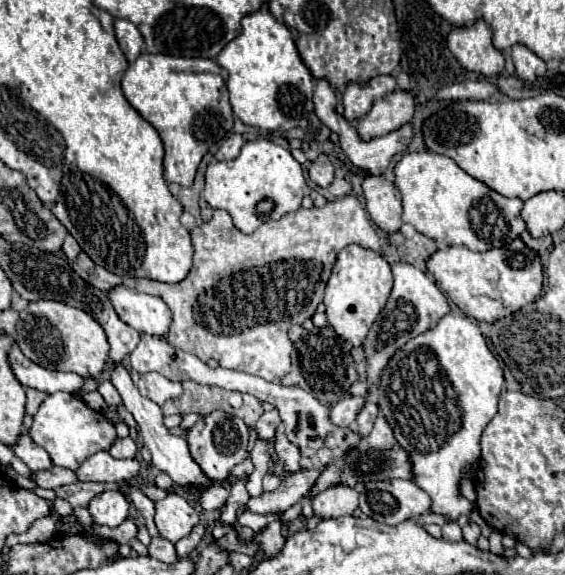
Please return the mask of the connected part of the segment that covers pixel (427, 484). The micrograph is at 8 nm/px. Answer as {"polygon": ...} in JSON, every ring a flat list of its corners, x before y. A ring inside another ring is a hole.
{"polygon":[[448,313,436,327,420,333,414,339,408,339,400,351,388,361,380,375,378,385,378,403,380,411,390,423,396,441,410,455,412,463,412,481,422,487,430,499,430,513,444,515,446,521,456,521,460,515,468,515,473,503,462,497,462,473,466,465,476,465,480,459,480,435,490,419,498,411,498,397,502,393,504,373,498,359,488,349,486,339,482,337,478,323,466,315]]}

